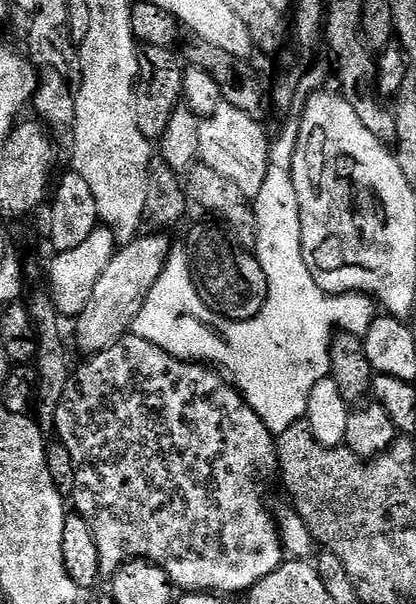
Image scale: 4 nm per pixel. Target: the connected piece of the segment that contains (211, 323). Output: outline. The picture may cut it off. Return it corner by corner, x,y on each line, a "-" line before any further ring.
284,173
273,183
264,183
252,203
252,211
256,214
256,246
255,254
260,254
260,271
268,282
268,291
264,295
262,309
252,319
233,321
219,318
201,301
193,301
189,294
189,286
182,285
173,268
165,268
154,281
154,289
146,297
138,317
131,325
131,334
142,337
158,349
170,353
175,359
182,359
219,369
229,383
240,393
241,399
248,404
256,416
264,422
266,429
278,437
286,429
299,424
308,414
310,393
318,381
329,378
330,353
334,329
348,331
352,335
363,335
378,318
378,307
369,296
363,293
345,293
343,295
327,295
317,285
312,270
306,265
302,253
302,225
300,224
300,206
294,193
291,174

